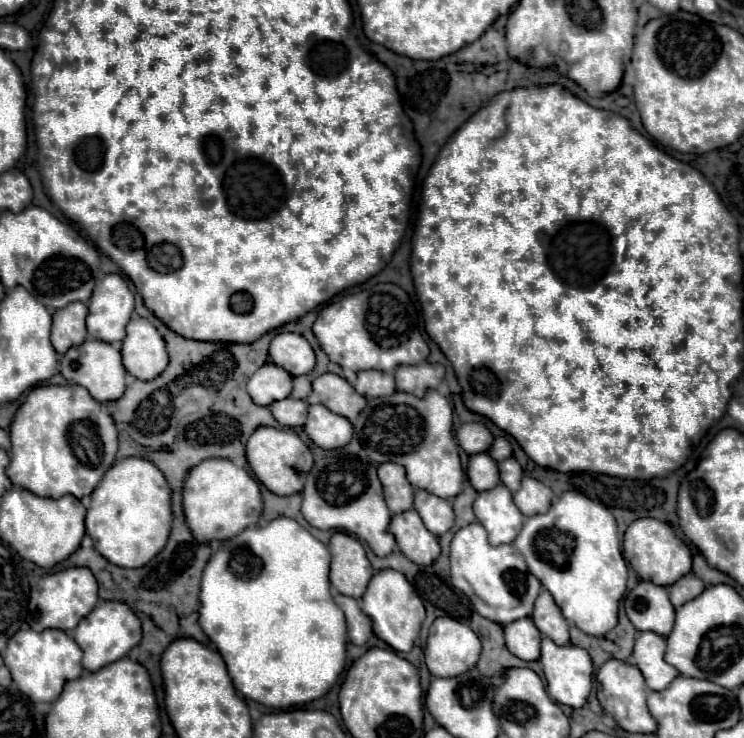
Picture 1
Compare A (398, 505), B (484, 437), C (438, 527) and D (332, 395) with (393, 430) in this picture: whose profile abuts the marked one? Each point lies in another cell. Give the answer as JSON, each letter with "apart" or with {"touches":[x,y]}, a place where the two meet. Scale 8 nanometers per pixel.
{"A":{"touches":[403,468]},"B":{"touches":[456,440]},"C":{"touches":[433,494]},"D":{"touches":[361,410]}}

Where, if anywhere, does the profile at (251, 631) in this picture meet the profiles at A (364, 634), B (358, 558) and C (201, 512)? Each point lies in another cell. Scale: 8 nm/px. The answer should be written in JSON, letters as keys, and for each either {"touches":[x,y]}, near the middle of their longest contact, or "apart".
{"A":{"touches":[343,614]},"B":{"touches":[329,569]},"C":{"touches":[234,536]}}

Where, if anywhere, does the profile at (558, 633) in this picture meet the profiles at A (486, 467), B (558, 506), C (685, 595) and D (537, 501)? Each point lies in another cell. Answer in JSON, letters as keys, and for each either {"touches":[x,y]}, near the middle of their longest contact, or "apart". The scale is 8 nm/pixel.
{"A":"apart","B":{"touches":[557,605]},"C":"apart","D":"apart"}

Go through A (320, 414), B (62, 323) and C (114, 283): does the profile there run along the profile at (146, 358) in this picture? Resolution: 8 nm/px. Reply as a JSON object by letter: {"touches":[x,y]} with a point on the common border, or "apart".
{"A":"apart","B":"apart","C":{"touches":[125,327]}}

